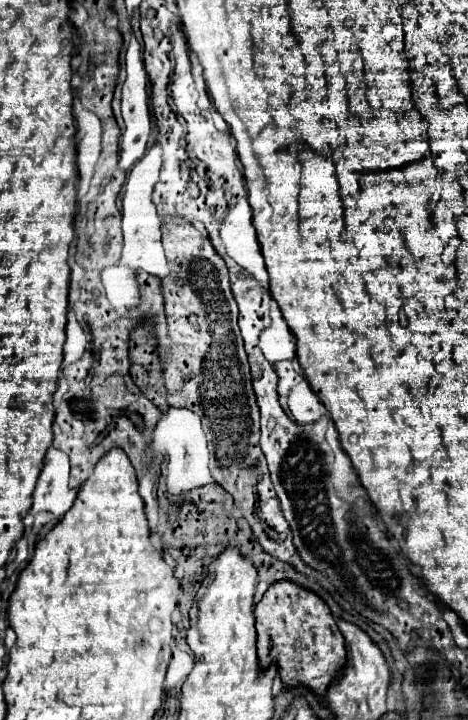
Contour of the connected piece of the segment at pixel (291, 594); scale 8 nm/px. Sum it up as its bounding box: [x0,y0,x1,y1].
[255,581,347,697]

